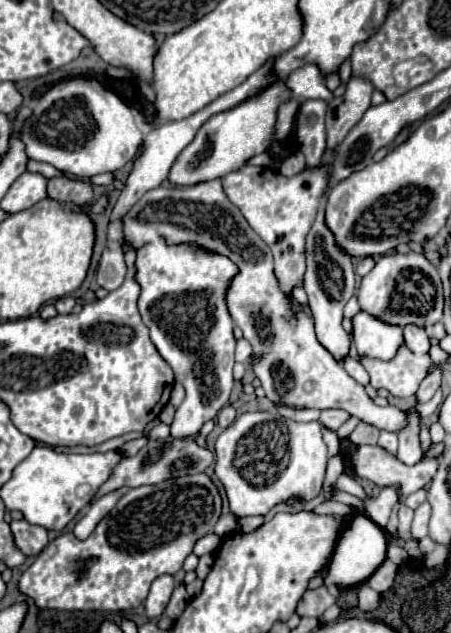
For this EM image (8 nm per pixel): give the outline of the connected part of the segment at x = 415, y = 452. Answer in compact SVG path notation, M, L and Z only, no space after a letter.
M409 411L409 425L401 429L399 433L399 451L397 459L405 465L415 465L423 459L421 447L419 447L419 431L421 431L421 415L419 411Z

